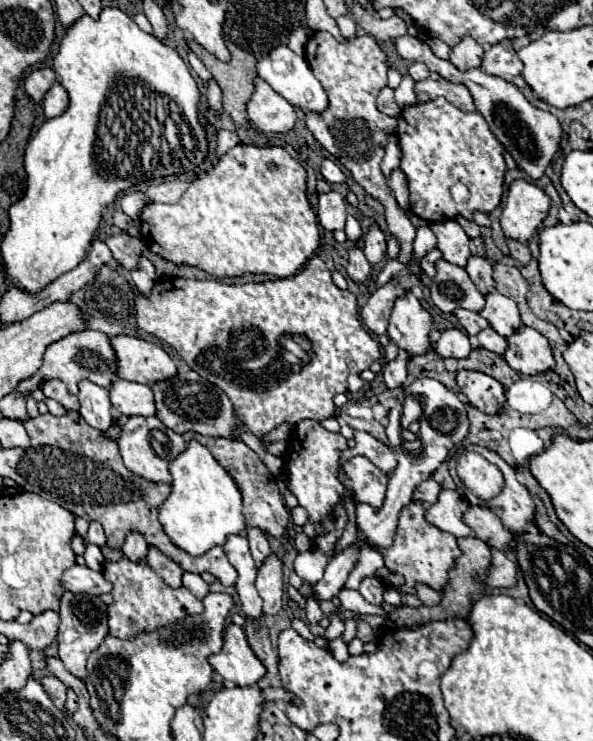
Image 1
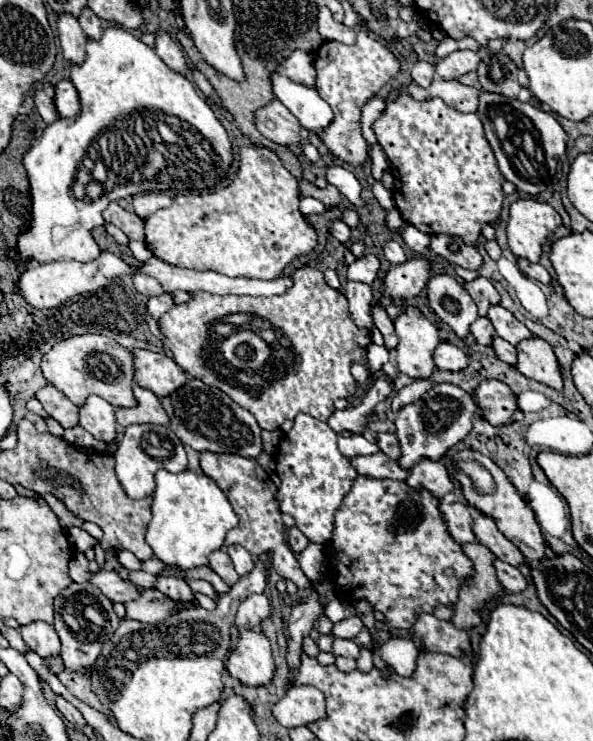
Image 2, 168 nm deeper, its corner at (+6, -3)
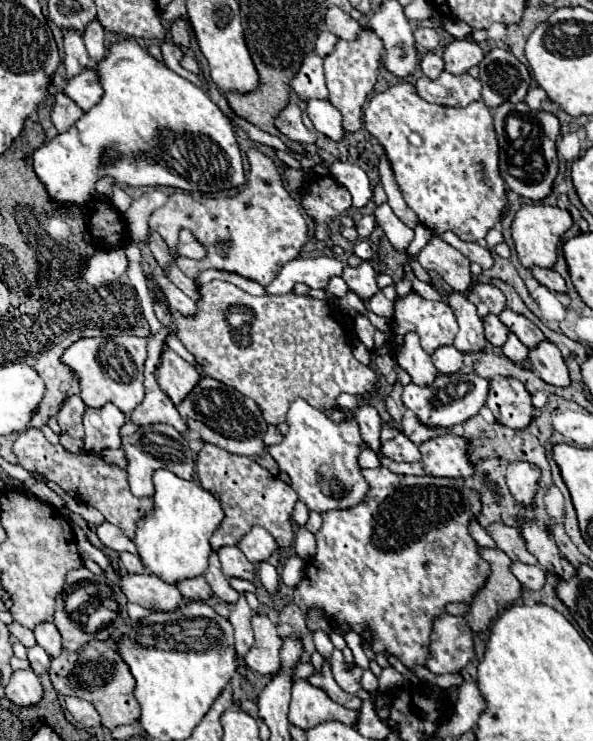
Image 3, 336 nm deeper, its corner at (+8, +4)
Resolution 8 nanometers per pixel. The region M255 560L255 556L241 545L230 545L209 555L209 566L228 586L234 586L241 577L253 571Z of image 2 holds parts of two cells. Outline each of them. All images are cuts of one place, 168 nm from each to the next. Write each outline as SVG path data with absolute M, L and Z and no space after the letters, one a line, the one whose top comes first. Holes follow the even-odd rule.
M230 545L227 547L227 550L236 572L241 577L246 577L248 573L253 571L256 558L247 549L244 549L241 545Z
M225 547L217 549L209 555L209 566L228 586L234 586L241 579Z

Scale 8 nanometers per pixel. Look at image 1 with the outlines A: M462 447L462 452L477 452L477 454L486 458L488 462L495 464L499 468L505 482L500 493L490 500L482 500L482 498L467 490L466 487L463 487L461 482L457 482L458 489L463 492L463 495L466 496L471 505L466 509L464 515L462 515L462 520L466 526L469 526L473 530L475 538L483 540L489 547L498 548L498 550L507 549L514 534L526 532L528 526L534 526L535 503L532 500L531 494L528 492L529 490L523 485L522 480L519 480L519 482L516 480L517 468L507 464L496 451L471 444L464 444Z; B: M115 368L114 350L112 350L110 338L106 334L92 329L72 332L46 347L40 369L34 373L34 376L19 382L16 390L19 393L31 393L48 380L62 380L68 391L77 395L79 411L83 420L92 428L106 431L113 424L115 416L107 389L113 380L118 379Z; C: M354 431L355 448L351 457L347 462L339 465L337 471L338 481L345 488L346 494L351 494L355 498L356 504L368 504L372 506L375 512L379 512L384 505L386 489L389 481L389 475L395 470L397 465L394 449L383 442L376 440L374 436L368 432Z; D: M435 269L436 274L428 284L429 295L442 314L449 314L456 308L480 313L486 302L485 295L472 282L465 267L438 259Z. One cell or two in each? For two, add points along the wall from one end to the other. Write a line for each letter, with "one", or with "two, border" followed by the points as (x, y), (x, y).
A: two, border (471, 505), (488, 507), (513, 534)
B: two, border (106, 389), (90, 379), (83, 378), (77, 382), (77, 394)
C: two, border (355, 455), (363, 455), (383, 473), (388, 475)
D: one

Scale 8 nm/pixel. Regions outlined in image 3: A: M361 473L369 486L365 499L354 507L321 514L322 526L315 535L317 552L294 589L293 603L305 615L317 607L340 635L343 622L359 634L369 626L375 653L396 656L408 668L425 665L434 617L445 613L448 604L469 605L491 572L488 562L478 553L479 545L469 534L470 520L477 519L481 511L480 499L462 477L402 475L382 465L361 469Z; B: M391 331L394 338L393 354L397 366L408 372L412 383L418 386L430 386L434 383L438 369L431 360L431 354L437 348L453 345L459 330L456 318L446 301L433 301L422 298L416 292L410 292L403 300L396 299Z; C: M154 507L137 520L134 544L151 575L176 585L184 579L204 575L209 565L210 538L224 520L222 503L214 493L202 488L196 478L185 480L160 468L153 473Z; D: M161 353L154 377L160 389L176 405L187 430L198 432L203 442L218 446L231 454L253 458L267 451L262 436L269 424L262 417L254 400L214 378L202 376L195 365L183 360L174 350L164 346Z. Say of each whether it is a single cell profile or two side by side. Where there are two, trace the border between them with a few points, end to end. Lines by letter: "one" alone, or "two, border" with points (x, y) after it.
A: one
B: two, border (394, 347), (408, 331), (412, 330), (417, 334), (420, 345), (430, 354)
C: one
D: two, border (201, 375), (185, 398), (176, 405)

